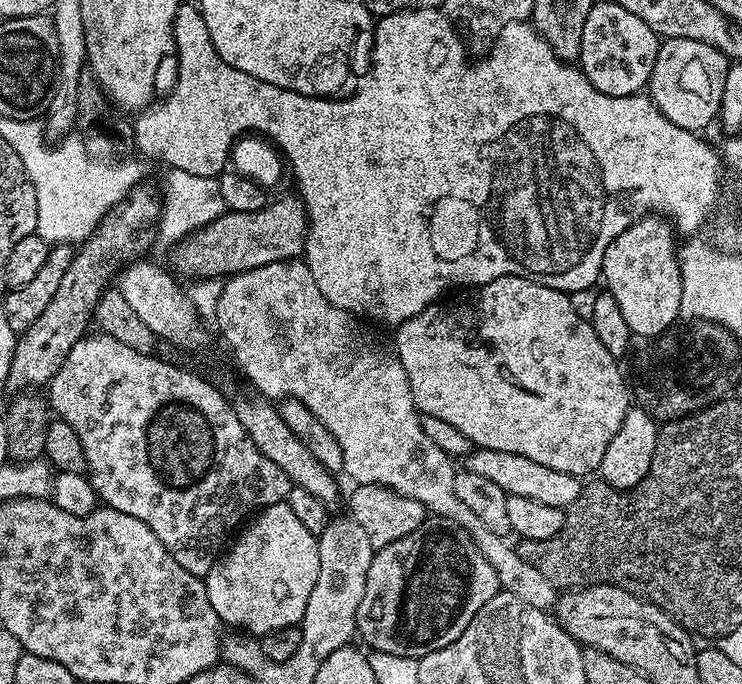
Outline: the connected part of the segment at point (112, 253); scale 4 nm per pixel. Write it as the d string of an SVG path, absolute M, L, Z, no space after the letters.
M143 186L131 190L104 216L103 222L87 237L88 241L80 249L78 247L75 249L70 262L70 270L66 270L61 284L58 285L58 294L54 294L54 298L48 303L46 310L42 310L38 322L34 322L34 326L30 326L25 332L17 335L14 358L10 362L10 374L8 375L9 389L36 390L39 384L40 387L47 385L48 381L54 378L54 374L58 374L66 354L70 354L70 350L74 350L74 342L78 342L89 331L96 315L96 304L100 301L103 292L109 291L111 284L108 283L111 280L113 283L114 277L123 265L131 264L132 261L141 259L147 253L144 251L152 244L152 232L154 236L154 229L157 227L158 221L157 197L155 200L153 194Z

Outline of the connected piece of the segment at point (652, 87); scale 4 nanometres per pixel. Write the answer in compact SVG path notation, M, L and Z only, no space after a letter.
M690 38L665 39L660 45L647 91L652 103L666 119L674 122L674 126L696 132L717 119L724 94L725 71L726 57L716 48Z

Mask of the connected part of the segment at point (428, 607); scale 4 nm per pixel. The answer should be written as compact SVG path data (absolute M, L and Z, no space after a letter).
M428 518L418 530L373 555L356 631L369 649L419 658L450 646L499 591L494 566L482 558L468 531L440 518Z

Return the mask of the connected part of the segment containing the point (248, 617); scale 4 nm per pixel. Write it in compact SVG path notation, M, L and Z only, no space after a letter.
M285 502L271 504L269 508L263 509L235 537L235 540L236 545L232 549L229 547L215 560L207 576L203 577L206 594L210 594L210 606L214 606L214 614L218 614L221 625L228 627L229 624L232 627L229 629L239 630L253 638L265 636L274 630L297 627L306 614L306 602L310 602L314 582L318 582L320 563L316 545L317 537L312 536L310 530L302 526L302 522L298 522L294 510L290 510L290 506Z

